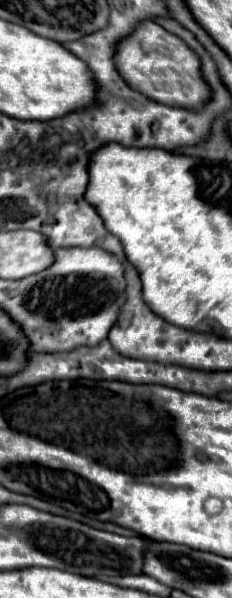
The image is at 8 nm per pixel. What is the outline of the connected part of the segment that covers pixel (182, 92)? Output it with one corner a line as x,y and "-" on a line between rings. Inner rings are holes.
149,19
141,21
133,33
115,43
113,63
127,85
147,97
153,97
157,103
199,107
209,99
209,87
199,75
199,57
179,37

